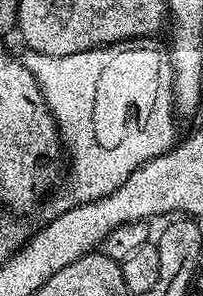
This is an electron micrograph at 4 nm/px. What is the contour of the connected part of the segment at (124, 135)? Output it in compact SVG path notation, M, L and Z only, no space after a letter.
M143 46L90 48L64 56L26 53L27 68L35 75L55 125L61 130L66 151L71 151L67 193L52 202L52 213L113 194L133 170L176 143L177 113L170 79L165 78L158 54L139 47Z

